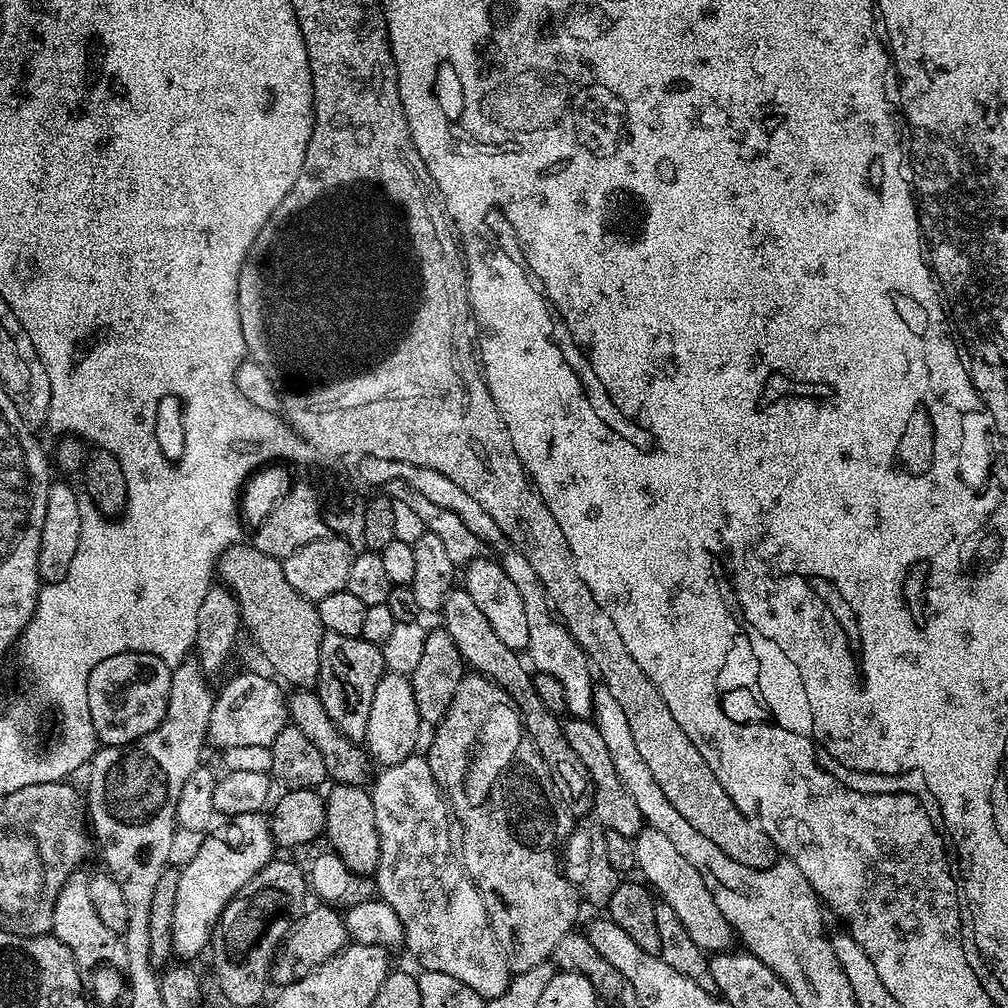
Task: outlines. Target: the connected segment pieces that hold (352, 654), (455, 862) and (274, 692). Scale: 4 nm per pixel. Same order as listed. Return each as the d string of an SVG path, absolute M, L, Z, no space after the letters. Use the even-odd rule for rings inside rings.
M325 631L320 651L318 695L328 717L346 738L363 741L366 722L370 722L370 702L385 674L384 654L377 645L360 639Z
M413 754L402 762L387 765L381 772L384 773L370 784L374 822L378 822L380 835L380 861L374 873L379 899L386 901L394 914L398 914L398 922L404 927L404 944L421 964L421 969L450 974L458 978L458 982L466 982L466 986L483 996L485 1001L498 998L508 988L508 963L488 920L482 894L465 872L454 844L452 848L454 824L450 819L450 805L440 791L427 759Z
M244 672L234 677L221 692L215 693L208 738L213 745L217 744L217 749L223 750L230 746L270 746L289 723L286 692L283 692L285 689L271 675L268 676Z

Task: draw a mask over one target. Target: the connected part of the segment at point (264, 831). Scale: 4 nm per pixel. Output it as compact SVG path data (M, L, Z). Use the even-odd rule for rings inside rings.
M237 812L231 817L224 836L208 834L196 848L196 853L188 860L188 865L180 868L178 878L178 895L174 901L174 926L172 927L172 950L181 961L192 962L200 951L209 947L212 930L216 927L222 910L236 897L238 890L254 878L274 859L272 842L272 826L269 817L264 812Z

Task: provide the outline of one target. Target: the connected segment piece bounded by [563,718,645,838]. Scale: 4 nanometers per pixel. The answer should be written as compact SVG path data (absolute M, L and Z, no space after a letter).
M568 718L563 721L566 742L570 742L574 754L582 761L582 766L586 766L586 774L590 774L590 782L594 786L594 802L592 803L591 815L595 823L601 829L617 831L631 838L640 833L640 829L645 827L642 814L638 810L638 802L630 798L626 786L622 786L622 778L618 778L618 770L614 770L614 761L606 747L606 742L598 730L595 719L592 718Z

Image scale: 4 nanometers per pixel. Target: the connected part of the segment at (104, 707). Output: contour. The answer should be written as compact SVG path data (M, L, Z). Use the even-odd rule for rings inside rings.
M145 652L114 654L106 662L98 662L88 675L88 718L96 731L96 739L104 746L131 746L160 725L170 698L172 668L162 658Z

